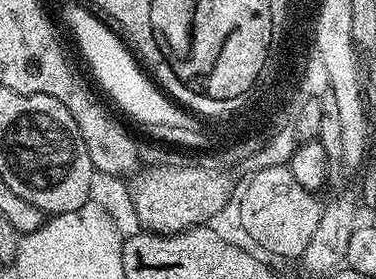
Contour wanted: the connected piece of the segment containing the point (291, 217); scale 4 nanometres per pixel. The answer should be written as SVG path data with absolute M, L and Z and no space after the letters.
M269 166L253 173L238 206L238 222L243 232L259 246L259 251L267 250L278 258L301 259L304 248L308 248L316 233L316 224L320 224L323 199L318 199L315 191L300 188L289 166Z

